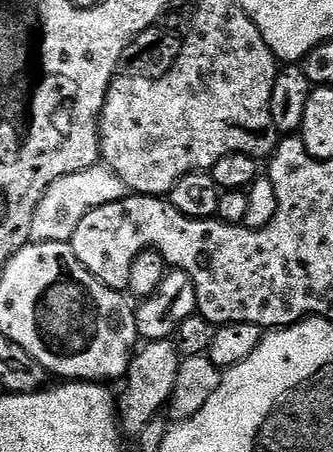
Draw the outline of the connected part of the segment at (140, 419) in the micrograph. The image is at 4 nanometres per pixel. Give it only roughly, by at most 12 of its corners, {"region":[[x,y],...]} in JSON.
{"region":[[175,341],[144,342],[118,394],[134,436],[167,407],[182,355]]}

